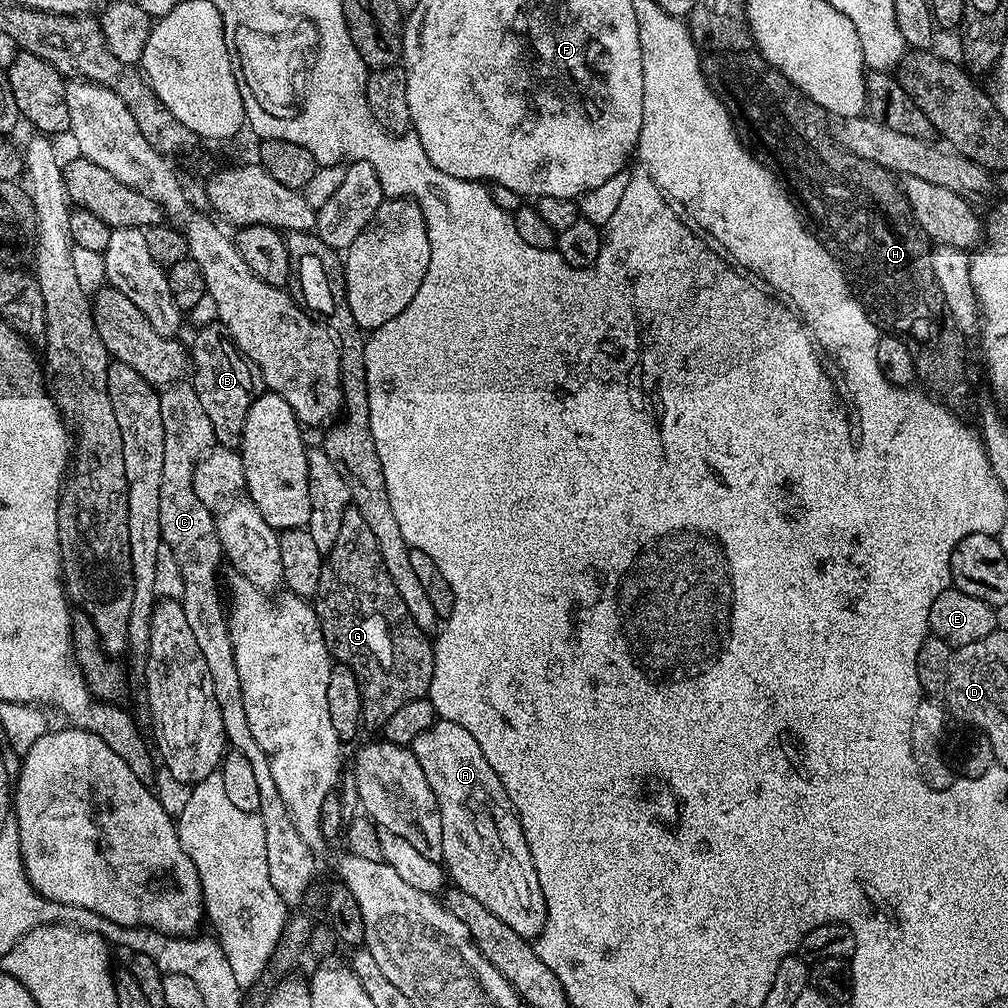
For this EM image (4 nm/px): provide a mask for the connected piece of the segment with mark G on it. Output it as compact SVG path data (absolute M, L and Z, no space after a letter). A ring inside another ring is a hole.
M348 507L344 511L342 527L338 530L338 539L324 557L322 578L318 578L318 590L314 597L316 617L322 626L324 641L333 661L345 664L358 678L358 690L362 694L362 721L372 728L379 729L406 702L423 700L428 695L428 687L434 674L434 647L429 633L423 632L410 618L402 594L390 582L382 554L378 554L378 542L374 542L374 533L366 526L362 514Z

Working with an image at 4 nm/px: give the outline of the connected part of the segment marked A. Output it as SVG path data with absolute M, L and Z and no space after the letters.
M437 719L435 724L422 730L422 734L412 740L410 747L414 758L418 758L418 766L422 766L422 774L426 774L426 782L430 782L430 790L434 790L434 798L442 814L442 863L451 883L470 894L470 898L478 898L478 902L482 902L482 906L486 906L494 918L502 918L502 922L506 922L514 934L523 940L535 941L548 920L546 902L540 889L540 875L534 870L530 846L526 846L516 809L512 807L500 776L494 774L490 762L486 762L482 746L474 742L474 734L470 734L466 726Z

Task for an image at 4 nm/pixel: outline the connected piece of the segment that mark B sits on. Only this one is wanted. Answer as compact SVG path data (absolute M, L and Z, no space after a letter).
M209 322L197 332L200 333L193 338L192 348L190 344L190 368L196 371L190 383L196 389L198 402L202 402L202 410L206 410L210 418L215 443L221 448L239 449L246 414L265 391L264 379L260 368L237 350L223 324Z

